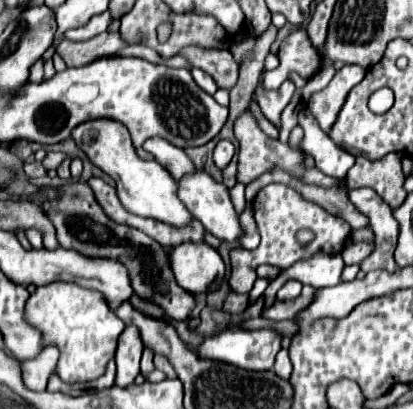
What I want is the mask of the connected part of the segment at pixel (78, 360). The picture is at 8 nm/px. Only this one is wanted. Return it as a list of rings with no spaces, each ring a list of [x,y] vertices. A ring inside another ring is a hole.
[[[52,282],[38,286],[24,308],[24,320],[28,326],[42,334],[44,346],[58,346],[60,358],[56,364],[56,374],[68,382],[90,382],[104,374],[108,360],[114,358],[116,342],[126,328],[116,314],[108,308],[104,296],[94,290],[84,290],[70,282]]]

